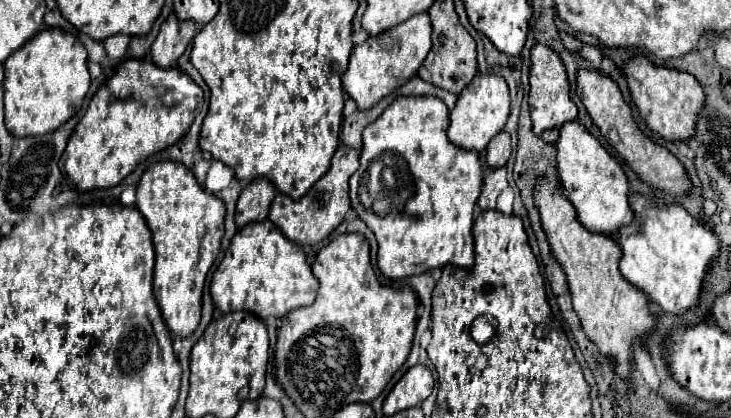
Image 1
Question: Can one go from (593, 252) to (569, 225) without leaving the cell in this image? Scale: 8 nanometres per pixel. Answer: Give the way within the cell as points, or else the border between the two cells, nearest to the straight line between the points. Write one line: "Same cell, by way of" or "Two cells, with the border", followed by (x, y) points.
Same cell, by way of (579, 238)

